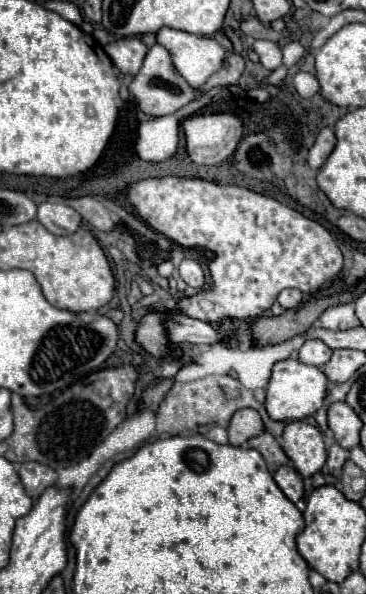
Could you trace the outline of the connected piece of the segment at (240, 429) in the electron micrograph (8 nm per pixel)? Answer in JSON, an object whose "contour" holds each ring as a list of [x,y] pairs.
{"contour":[[[252,408],[238,410],[228,426],[228,438],[232,446],[246,446],[246,442],[264,432],[260,414]]]}

